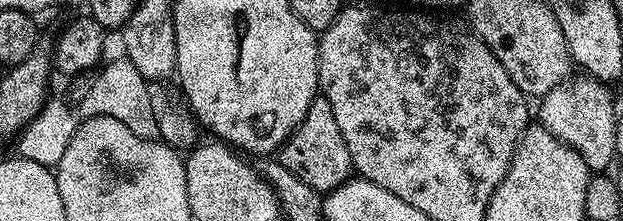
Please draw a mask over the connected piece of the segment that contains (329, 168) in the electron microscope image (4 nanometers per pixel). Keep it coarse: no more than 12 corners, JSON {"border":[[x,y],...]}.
{"border":[[318,94],[279,149],[299,181],[334,191],[354,174],[331,101]]}

